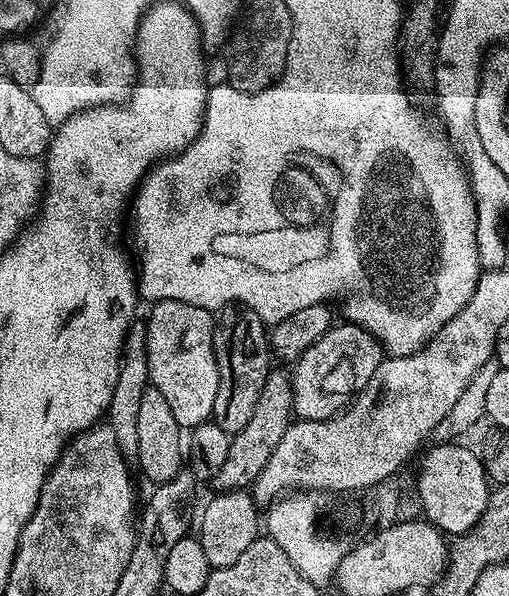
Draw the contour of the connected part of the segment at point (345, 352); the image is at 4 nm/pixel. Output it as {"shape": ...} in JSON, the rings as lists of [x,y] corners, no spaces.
{"shape":[[[332,325],[294,363],[291,383],[295,405],[293,414],[296,419],[320,422],[342,414],[369,384],[369,380],[373,380],[373,372],[377,372],[377,368],[383,363],[383,347],[364,326],[342,325]]]}

